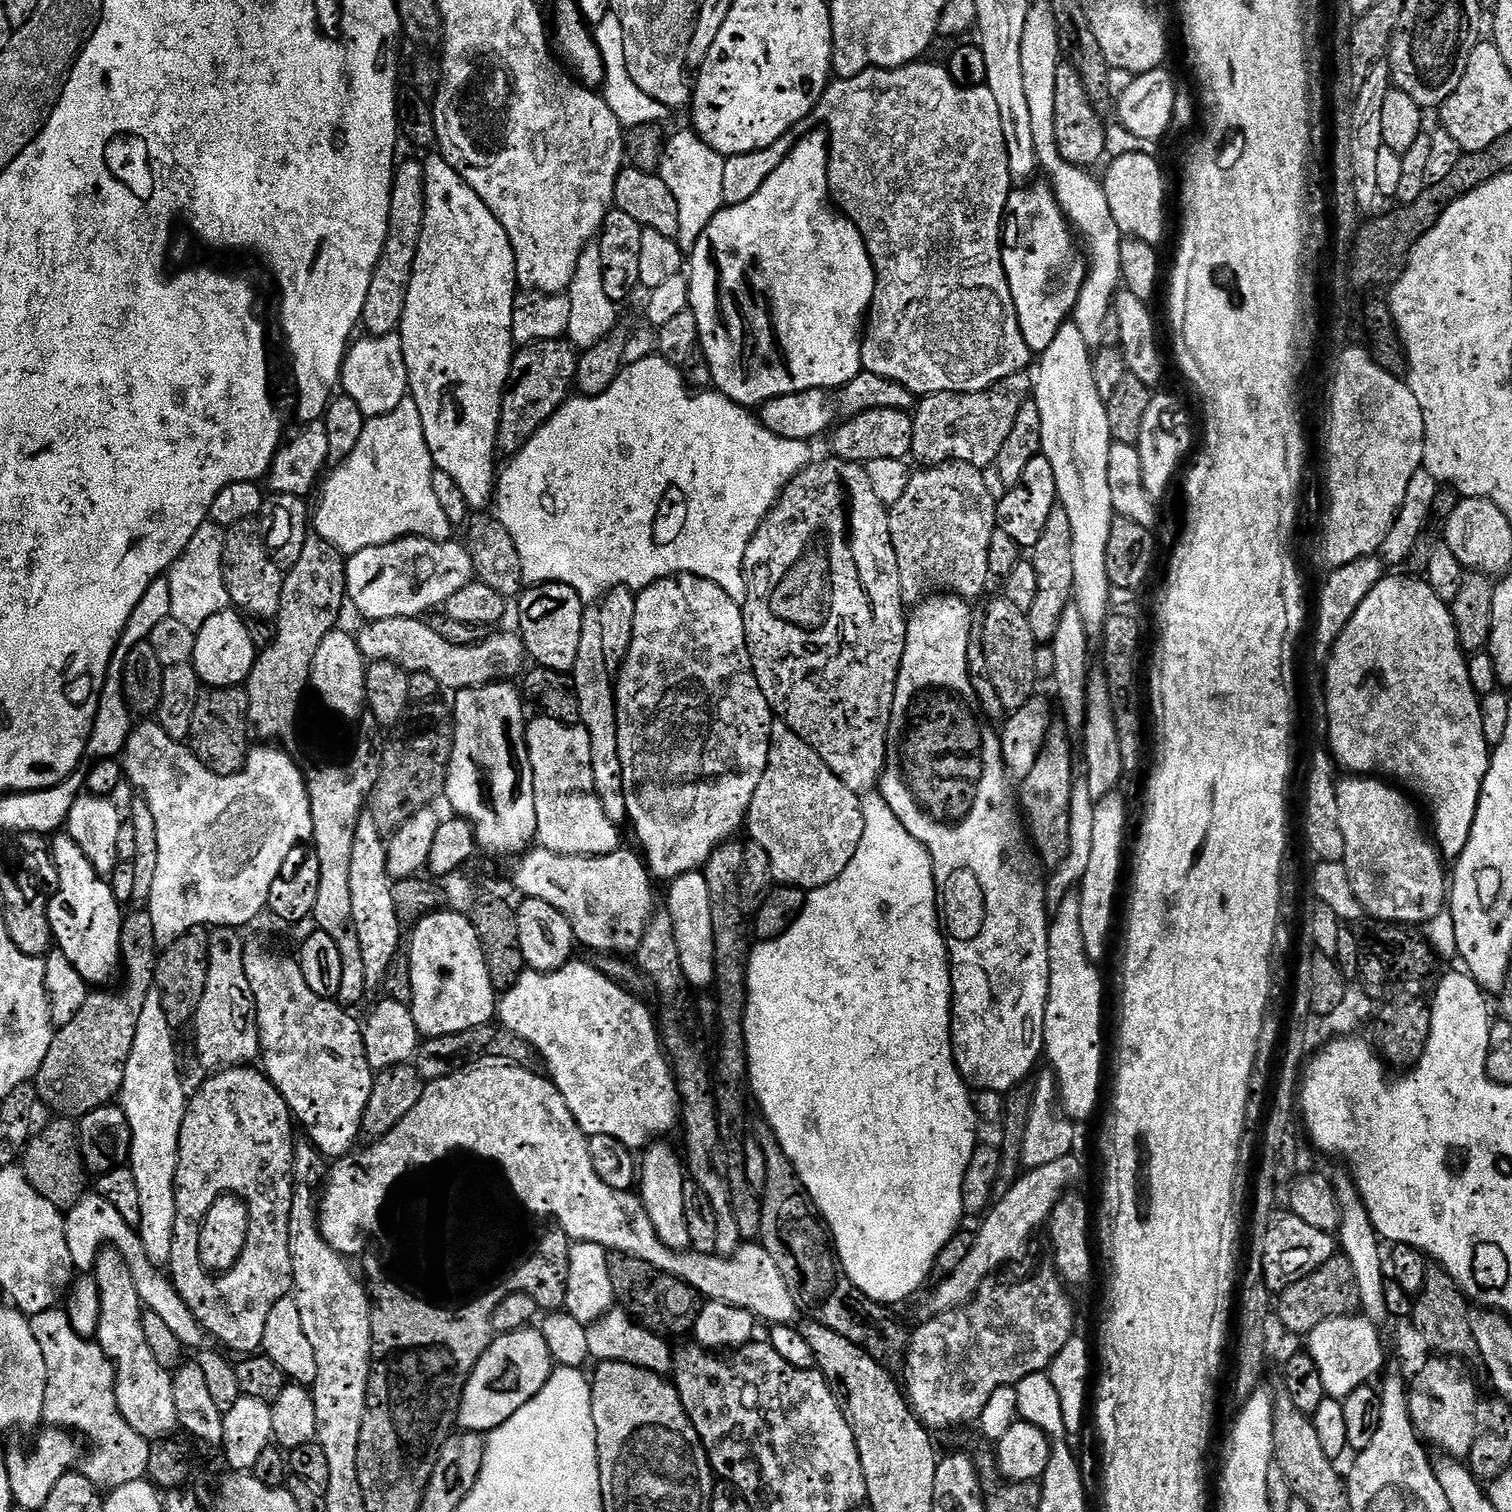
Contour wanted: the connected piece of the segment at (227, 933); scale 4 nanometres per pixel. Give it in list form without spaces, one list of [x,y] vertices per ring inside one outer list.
[[[220,926],[208,937],[208,977],[202,1002],[198,1002],[194,1029],[196,1028],[196,1056],[207,1070],[239,1068],[251,1065],[261,1059],[260,1031],[256,1029],[256,999],[250,990],[250,978],[246,978],[244,961],[245,937],[240,937],[241,929],[236,926]]]

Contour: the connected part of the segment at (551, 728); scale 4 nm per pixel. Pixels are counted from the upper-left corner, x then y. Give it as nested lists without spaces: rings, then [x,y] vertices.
[[[549,716],[529,719],[524,729],[528,743],[530,766],[534,770],[534,814],[538,818],[536,840],[539,847],[563,856],[605,856],[622,846],[621,829],[602,810],[602,802],[594,790],[594,766],[590,762],[590,734],[580,724],[563,724]]]

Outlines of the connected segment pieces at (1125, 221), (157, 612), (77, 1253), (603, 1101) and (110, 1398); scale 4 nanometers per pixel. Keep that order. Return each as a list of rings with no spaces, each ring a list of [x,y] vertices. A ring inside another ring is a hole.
[[[1146,153],[1122,154],[1111,161],[1108,173],[1102,176],[1106,202],[1110,202],[1110,214],[1114,214],[1120,233],[1153,246],[1164,236],[1164,176],[1155,158]]]
[[[161,578],[150,582],[146,594],[142,594],[138,606],[134,606],[134,614],[130,614],[130,622],[126,622],[126,630],[120,635],[120,643],[117,644],[112,661],[108,667],[108,673],[104,679],[104,685],[100,691],[100,701],[98,710],[94,718],[92,736],[88,740],[87,755],[93,761],[111,760],[119,757],[128,744],[128,739],[134,727],[134,713],[129,708],[126,694],[123,690],[123,672],[126,666],[129,649],[136,648],[140,643],[147,641],[148,636],[158,626],[158,622],[163,622],[167,616],[171,615],[171,592],[170,582],[167,578]]]
[[[86,1194],[73,1208],[67,1209],[64,1217],[64,1233],[66,1246],[70,1246],[72,1267],[77,1273],[88,1274],[96,1267],[96,1258],[106,1246],[116,1248],[122,1258],[126,1258],[126,1266],[130,1266],[130,1274],[134,1278],[134,1286],[138,1286],[141,1305],[147,1311],[158,1314],[166,1322],[166,1327],[182,1342],[185,1349],[199,1349],[200,1343],[206,1340],[206,1333],[194,1314],[186,1306],[186,1302],[176,1293],[171,1279],[146,1254],[146,1246],[142,1246],[139,1231],[106,1202],[106,1198],[95,1194]]]
[[[573,958],[553,972],[524,971],[518,978],[518,982],[514,982],[514,986],[510,986],[508,991],[499,997],[498,1020],[502,1025],[503,1031],[513,1032],[515,1036],[522,1038],[531,1046],[533,1053],[537,1057],[541,1056],[544,1059],[544,1064],[548,1067],[546,1072],[551,1079],[552,1085],[562,1094],[562,1098],[566,1098],[566,1106],[570,1106],[570,1114],[574,1114],[574,1118],[585,1136],[589,1138],[594,1136],[614,1138],[618,1142],[622,1142],[622,1146],[626,1146],[629,1150],[643,1150],[657,1138],[667,1137],[664,1135],[675,1124],[677,1127],[681,1123],[680,1085],[676,1082],[676,1073],[672,1071],[669,1053],[662,1043],[662,1036],[658,1028],[656,1032],[656,1024],[652,1021],[652,1016],[648,1013],[647,1006],[638,997],[631,996],[624,988],[627,987],[621,986],[615,980],[606,978],[606,974],[599,972],[595,963],[583,964],[579,958]]]
[[[59,1307],[52,1308],[31,1317],[34,1338],[38,1338],[38,1346],[42,1346],[42,1358],[46,1358],[46,1402],[44,1403],[45,1425],[71,1430],[81,1437],[89,1436],[92,1439],[92,1453],[85,1455],[82,1460],[82,1471],[95,1488],[111,1490],[126,1486],[126,1482],[143,1480],[148,1474],[150,1450],[152,1444],[138,1430],[126,1422],[118,1410],[116,1401],[116,1371],[108,1360],[108,1355],[100,1348],[95,1339],[80,1336],[74,1326],[70,1326],[67,1311]]]

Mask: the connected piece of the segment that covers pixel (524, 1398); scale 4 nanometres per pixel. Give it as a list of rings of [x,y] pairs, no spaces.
[[[535,1327],[496,1336],[466,1382],[460,1403],[459,1427],[466,1432],[493,1432],[502,1426],[502,1422],[518,1414],[518,1410],[522,1410],[522,1406],[526,1406],[526,1402],[530,1402],[530,1398],[534,1398],[534,1394],[546,1386],[553,1367],[554,1361],[546,1346],[546,1338],[542,1338]]]

